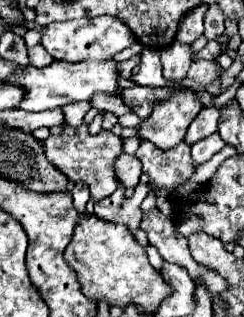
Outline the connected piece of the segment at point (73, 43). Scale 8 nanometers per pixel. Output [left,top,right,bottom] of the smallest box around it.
[41,16,135,62]

